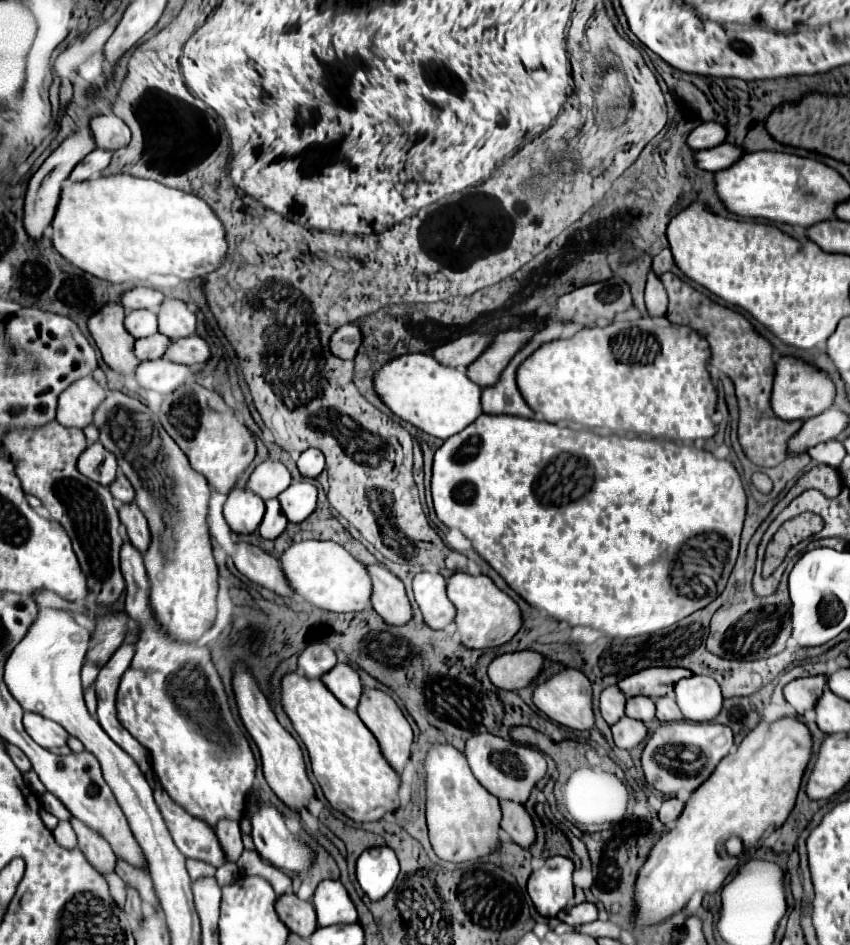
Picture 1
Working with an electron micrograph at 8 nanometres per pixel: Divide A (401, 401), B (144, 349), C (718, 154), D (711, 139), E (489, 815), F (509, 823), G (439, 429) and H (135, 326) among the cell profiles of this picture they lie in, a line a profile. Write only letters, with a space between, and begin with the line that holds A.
A G
B
C
D
E
F
H

